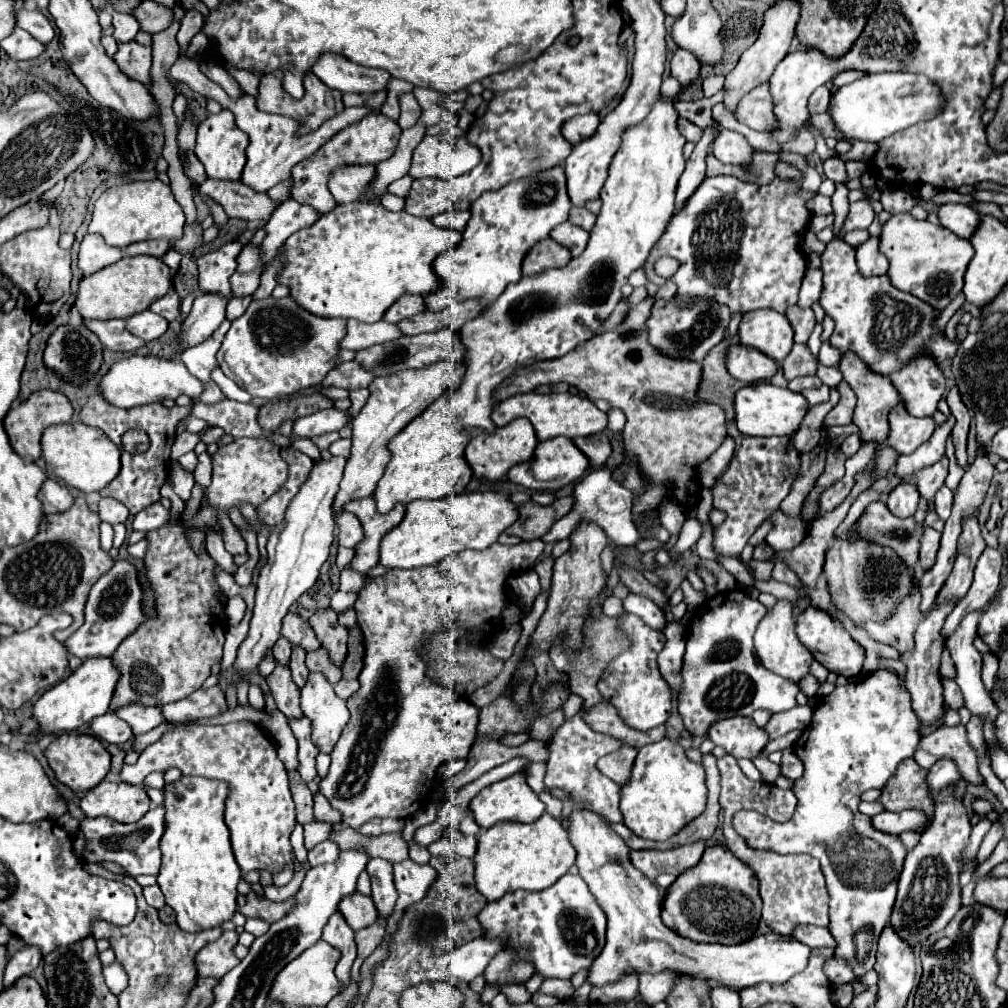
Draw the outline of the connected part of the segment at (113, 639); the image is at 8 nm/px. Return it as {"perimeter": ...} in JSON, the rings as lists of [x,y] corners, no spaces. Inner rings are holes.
{"perimeter":[[[116,560],[114,566],[104,572],[92,586],[84,608],[84,624],[64,642],[68,652],[78,656],[80,660],[88,660],[92,656],[112,656],[122,640],[126,640],[130,632],[134,634],[146,620],[142,598],[144,592],[134,564],[130,560]]]}

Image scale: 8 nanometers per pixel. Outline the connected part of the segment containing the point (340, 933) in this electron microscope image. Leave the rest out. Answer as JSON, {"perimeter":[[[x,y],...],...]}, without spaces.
{"perimeter":[[[336,912],[330,916],[322,930],[322,940],[332,944],[340,952],[340,960],[336,966],[336,976],[340,980],[340,992],[350,986],[350,968],[356,958],[356,944],[354,944],[354,930],[346,924],[346,920]]]}

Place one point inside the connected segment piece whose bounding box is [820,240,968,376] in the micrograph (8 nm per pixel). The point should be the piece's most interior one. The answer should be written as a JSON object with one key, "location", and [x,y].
{"location":[887,328]}

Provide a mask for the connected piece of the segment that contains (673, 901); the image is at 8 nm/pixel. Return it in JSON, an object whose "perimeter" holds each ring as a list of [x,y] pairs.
{"perimeter":[[[708,846],[696,868],[682,872],[666,890],[662,902],[662,922],[694,942],[740,944],[748,940],[760,920],[762,900],[754,872],[742,864],[728,848]]]}

